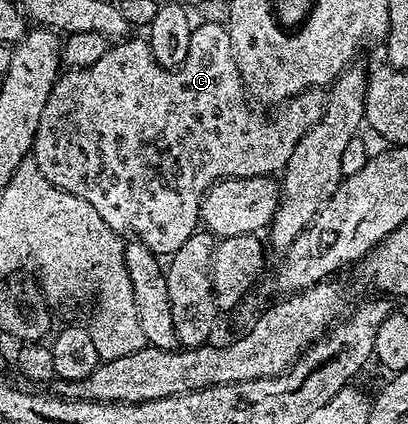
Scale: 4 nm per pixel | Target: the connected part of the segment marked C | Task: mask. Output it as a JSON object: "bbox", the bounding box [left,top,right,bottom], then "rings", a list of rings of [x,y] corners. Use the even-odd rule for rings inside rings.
{"bbox":[31,23,326,258],"rings":[[[198,23],[183,66],[172,70],[155,62],[148,39],[133,39],[114,43],[90,68],[58,75],[51,98],[43,106],[31,156],[56,188],[91,202],[113,232],[142,240],[159,258],[171,258],[198,231],[201,202],[211,185],[238,176],[273,176],[285,169],[299,138],[325,113],[326,93],[308,88],[285,101],[270,120],[264,120],[249,109],[237,54],[224,23]]]}

